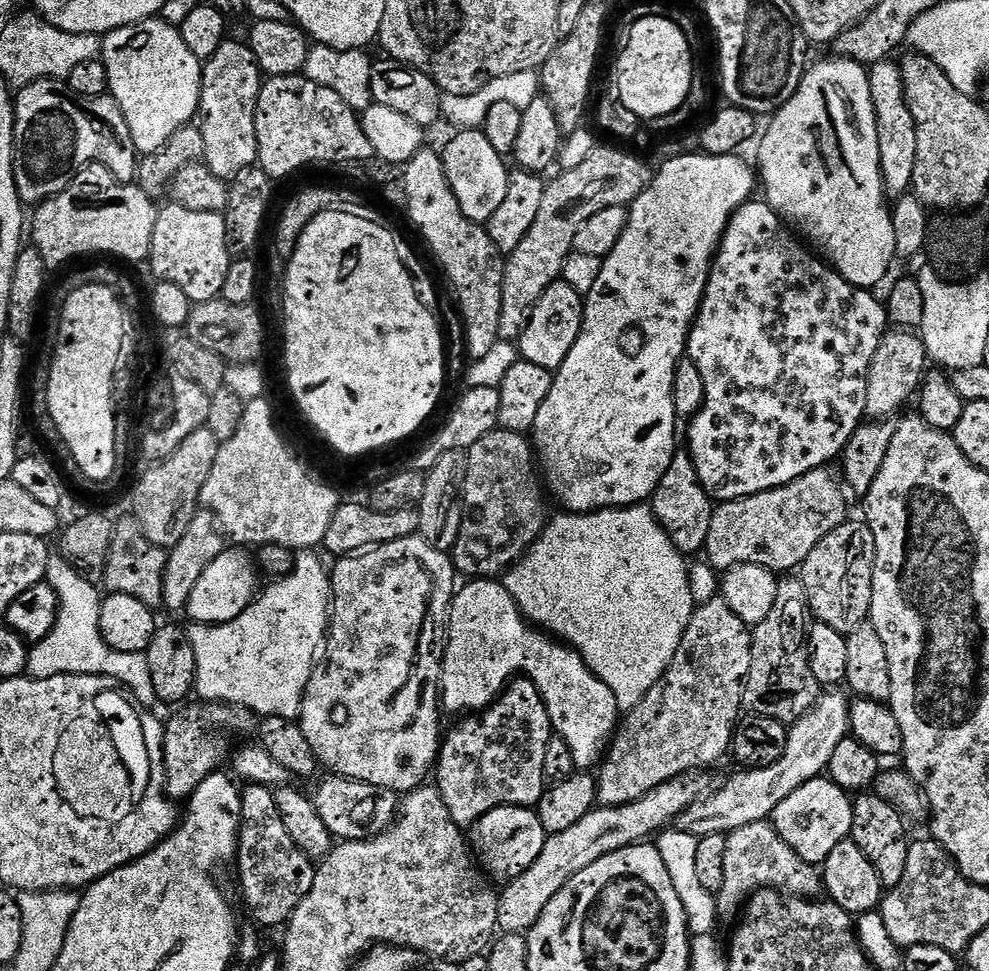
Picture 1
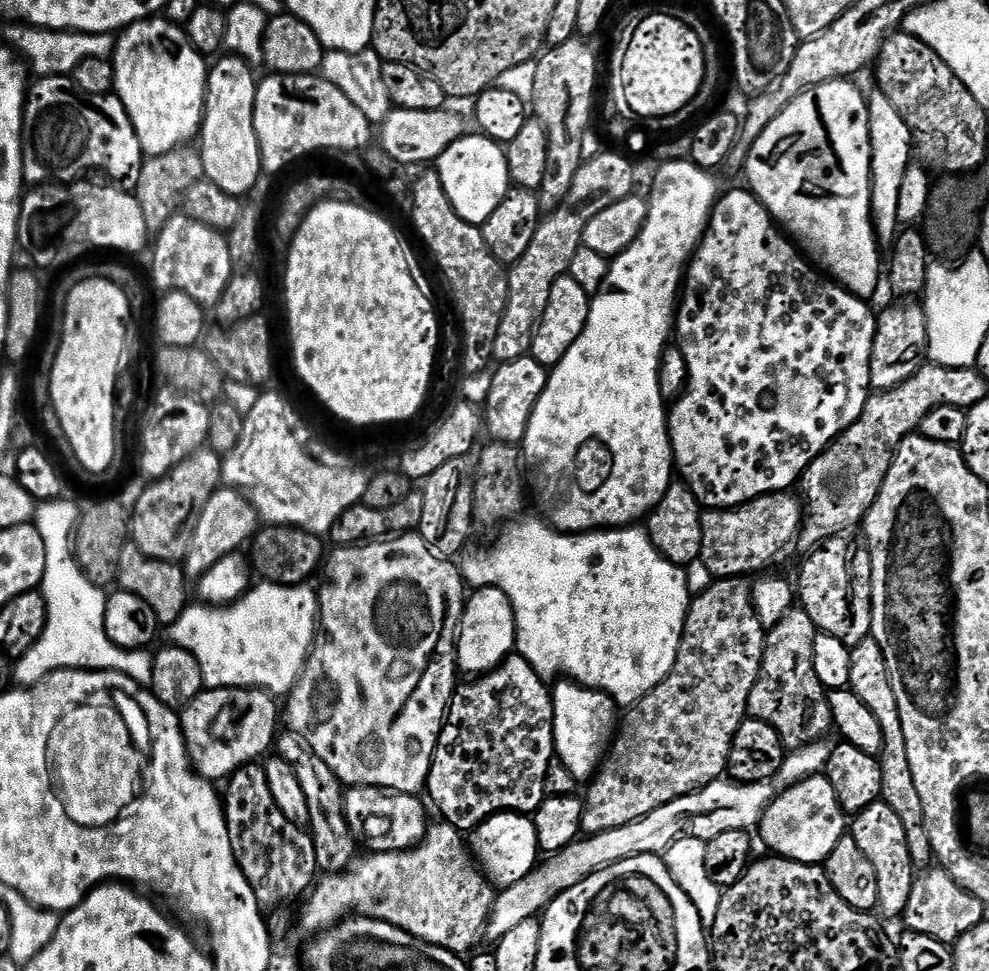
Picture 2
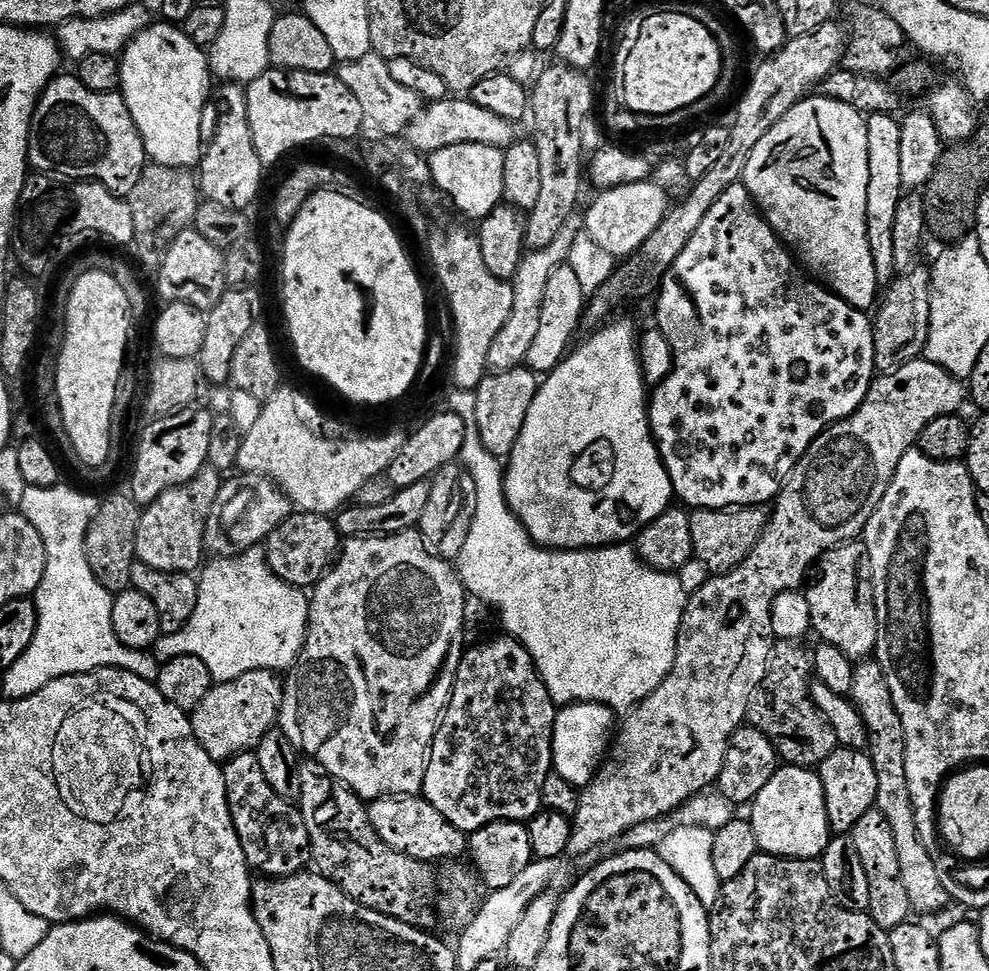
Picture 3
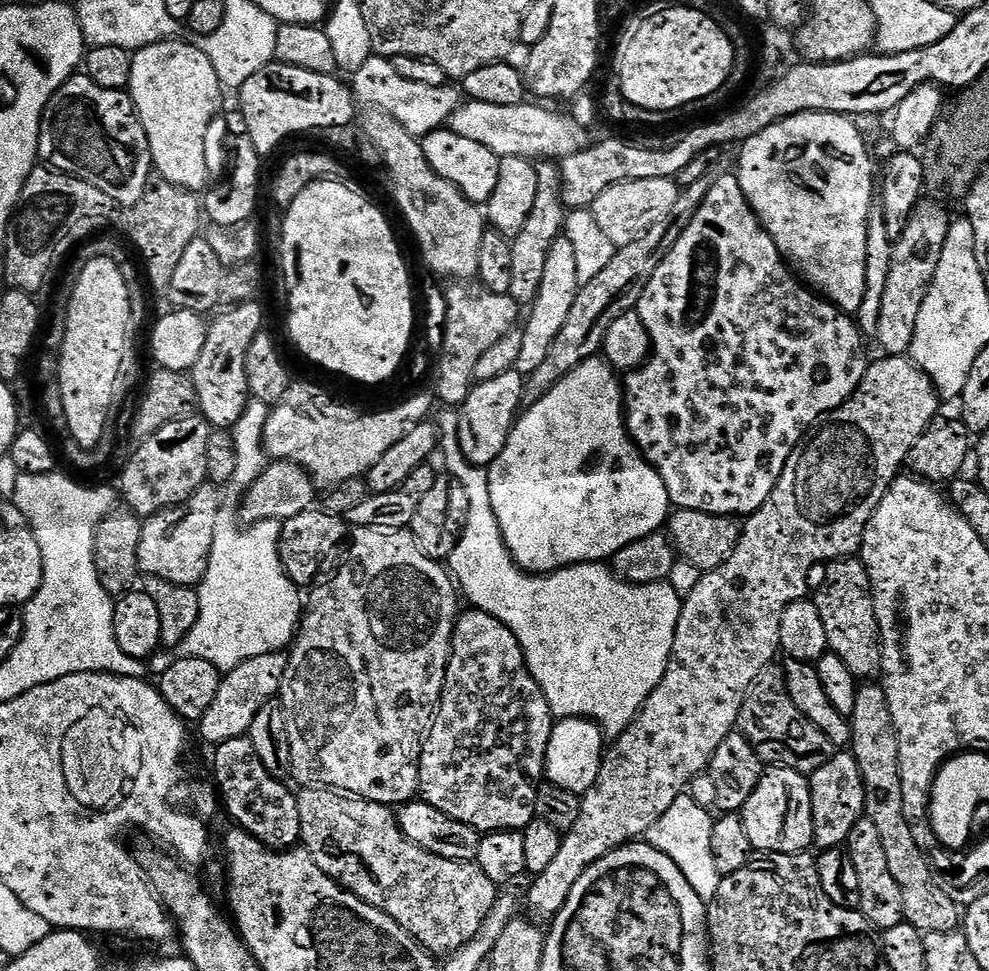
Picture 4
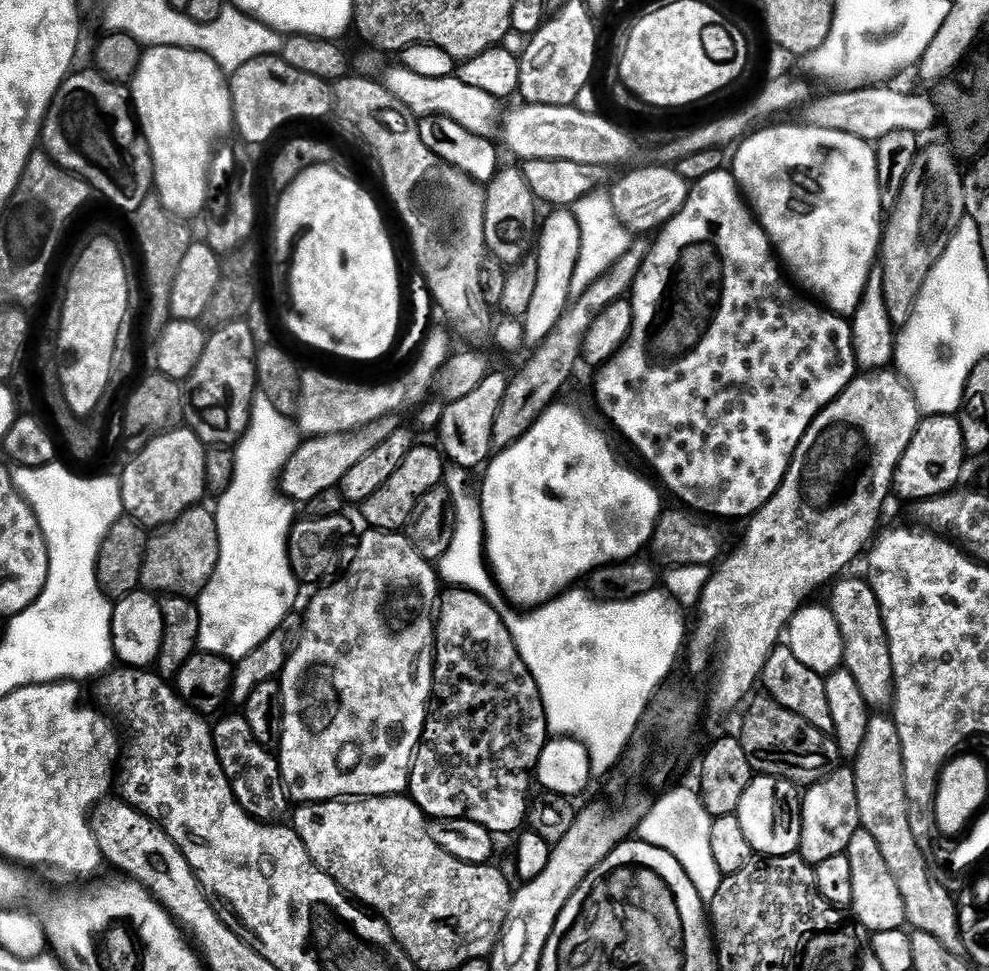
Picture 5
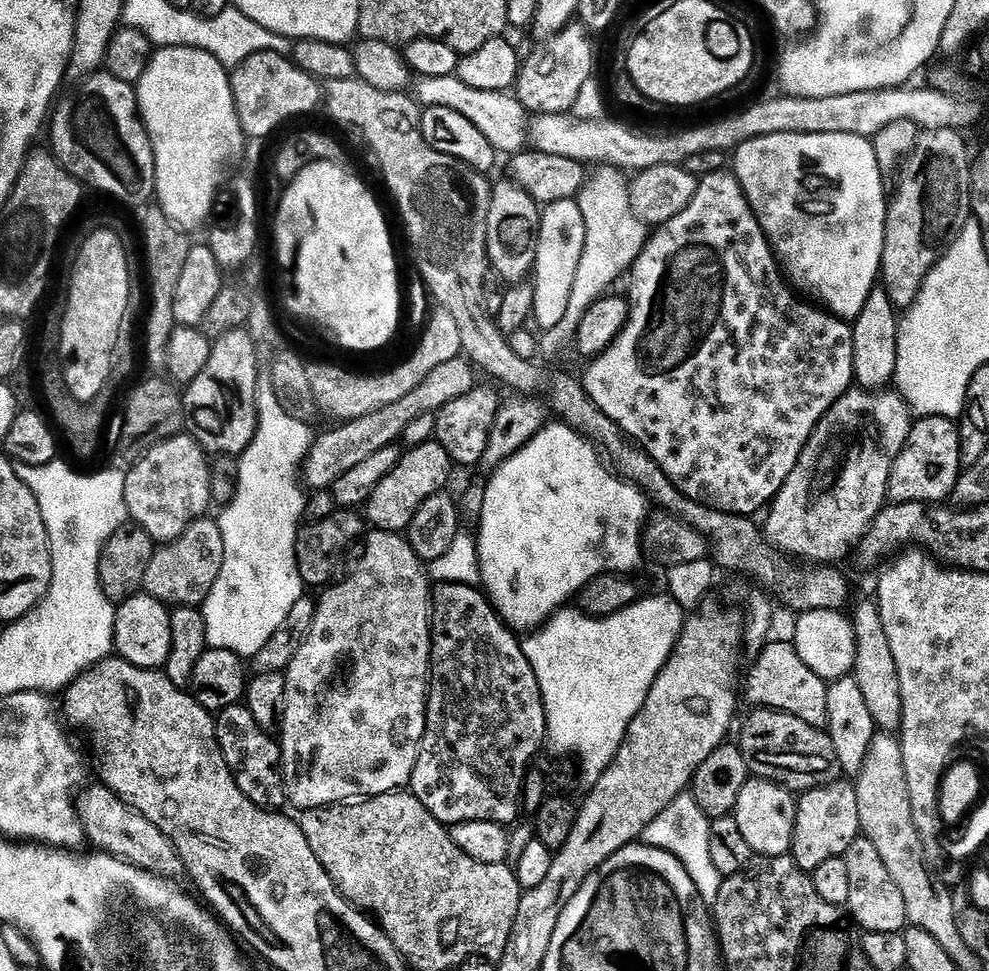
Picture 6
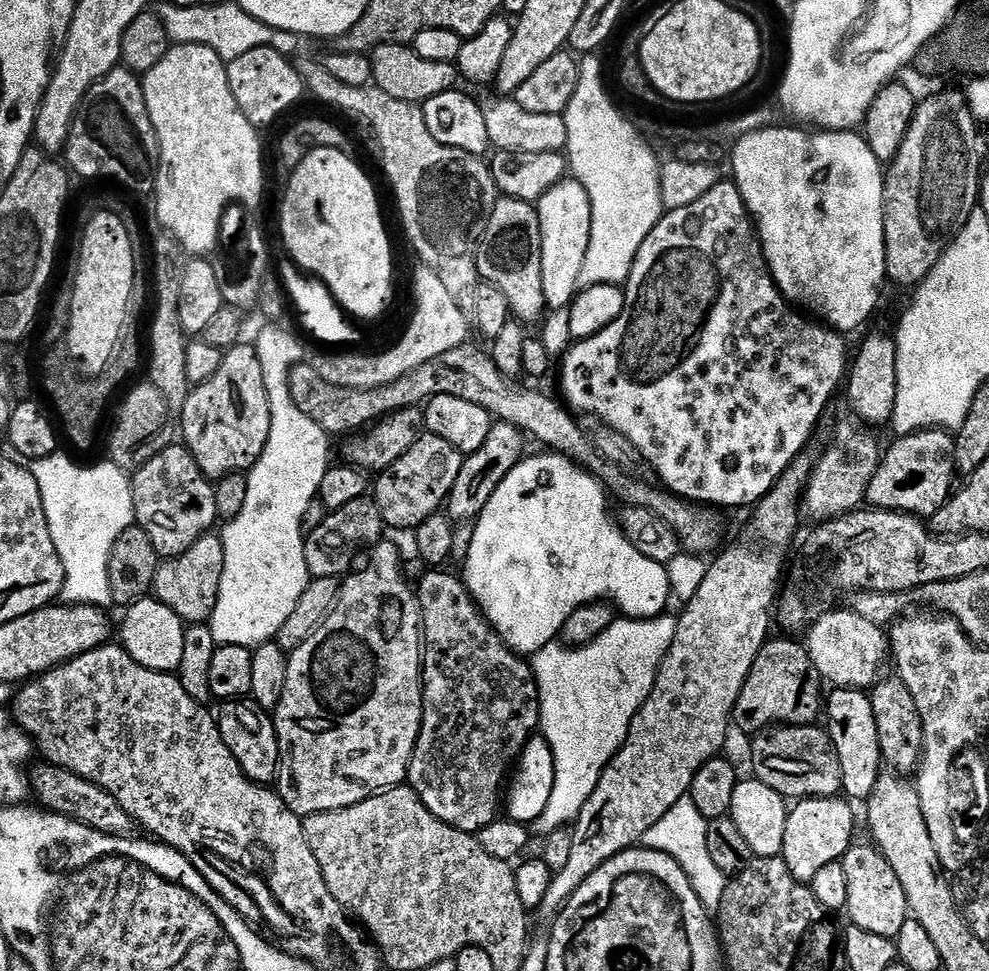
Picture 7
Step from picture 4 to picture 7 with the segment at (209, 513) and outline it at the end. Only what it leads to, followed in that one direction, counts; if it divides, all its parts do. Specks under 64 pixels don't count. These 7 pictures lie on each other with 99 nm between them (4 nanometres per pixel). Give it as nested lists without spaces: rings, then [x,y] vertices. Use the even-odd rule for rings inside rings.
[[[209,534],[198,538],[186,554],[169,556],[158,566],[152,583],[155,599],[161,600],[178,618],[189,624],[208,624],[218,602],[218,590],[222,586],[222,570],[226,566],[224,541],[219,535]]]

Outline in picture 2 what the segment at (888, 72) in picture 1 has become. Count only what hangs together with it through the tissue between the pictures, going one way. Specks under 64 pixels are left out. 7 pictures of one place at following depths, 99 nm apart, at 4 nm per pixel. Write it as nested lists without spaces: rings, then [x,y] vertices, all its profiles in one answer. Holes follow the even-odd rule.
[[[873,91],[873,96],[867,97],[868,121],[870,122],[870,206],[872,207],[872,228],[876,232],[876,243],[881,249],[891,249],[897,236],[902,231],[902,225],[898,218],[898,198],[902,190],[902,177],[906,175],[908,167],[914,163],[914,141],[910,126],[906,126],[906,118],[898,114],[894,102],[886,98],[882,91]]]

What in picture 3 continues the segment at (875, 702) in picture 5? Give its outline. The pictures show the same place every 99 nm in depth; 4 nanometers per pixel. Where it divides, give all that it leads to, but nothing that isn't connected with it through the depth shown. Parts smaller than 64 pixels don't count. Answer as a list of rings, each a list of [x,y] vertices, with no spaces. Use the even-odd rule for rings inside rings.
[[[849,542],[831,548],[820,557],[820,577],[809,583],[806,595],[810,602],[812,632],[830,646],[838,646],[853,662],[867,660],[876,651],[878,642],[878,610],[874,598],[874,582],[870,554],[863,542]]]

